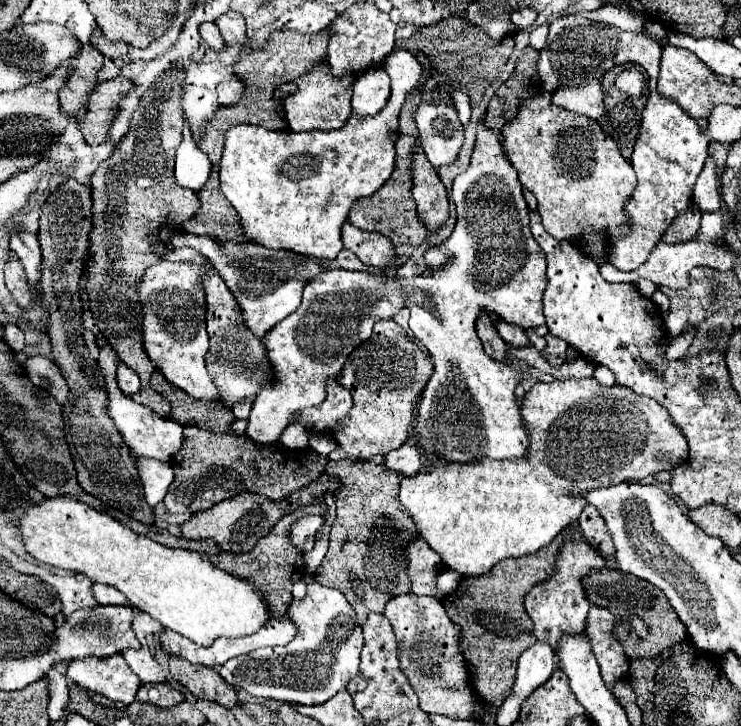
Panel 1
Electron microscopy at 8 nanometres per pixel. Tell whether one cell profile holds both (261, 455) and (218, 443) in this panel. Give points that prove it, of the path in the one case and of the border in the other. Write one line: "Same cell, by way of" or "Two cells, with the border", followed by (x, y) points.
Same cell, by way of (240, 450)

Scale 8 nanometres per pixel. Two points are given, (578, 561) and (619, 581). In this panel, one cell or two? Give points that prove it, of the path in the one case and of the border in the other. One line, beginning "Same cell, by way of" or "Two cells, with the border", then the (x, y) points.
Two cells, with the border (591, 605), (586, 598), (581, 581), (592, 570), (601, 570), (608, 566)

